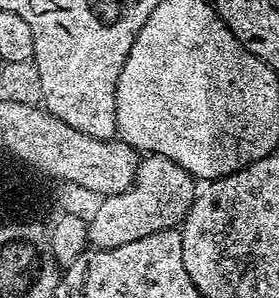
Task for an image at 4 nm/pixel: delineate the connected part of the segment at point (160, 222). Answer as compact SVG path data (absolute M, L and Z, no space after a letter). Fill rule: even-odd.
M144 155L139 161L138 177L131 188L121 194L102 197L98 201L95 213L87 220L87 243L92 248L112 248L125 246L125 242L137 242L137 238L149 238L149 234L178 229L187 217L189 206L195 200L196 191L195 177L190 176L182 166L174 164L164 156Z

